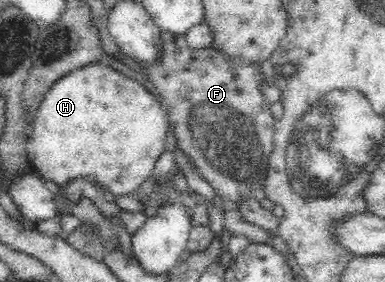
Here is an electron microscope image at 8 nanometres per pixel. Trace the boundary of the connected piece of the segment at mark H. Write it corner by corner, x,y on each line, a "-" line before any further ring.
104,61
90,63
82,68
76,68
76,70
68,72
66,76
62,76
62,78
56,80
56,82
52,84
52,88
49,88
48,92
44,94
44,100
42,104
40,104
40,108
38,108
36,118
34,118
32,124
31,142
26,144
27,150
30,152
30,169
37,173
38,176
56,183
62,190
75,178
90,178
90,180
94,180
94,184
98,186
101,191
104,191
104,193
108,195
134,195
136,190
152,176
154,164
158,162
158,158
160,158
160,155
165,151
168,123
164,106
144,85
116,71
116,69
112,69
112,67

